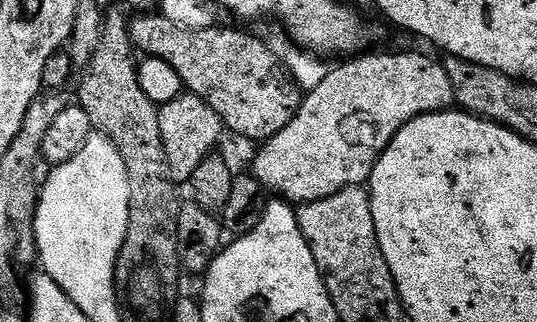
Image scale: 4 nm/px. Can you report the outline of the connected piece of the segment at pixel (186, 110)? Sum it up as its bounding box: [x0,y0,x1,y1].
[159,92,225,184]

